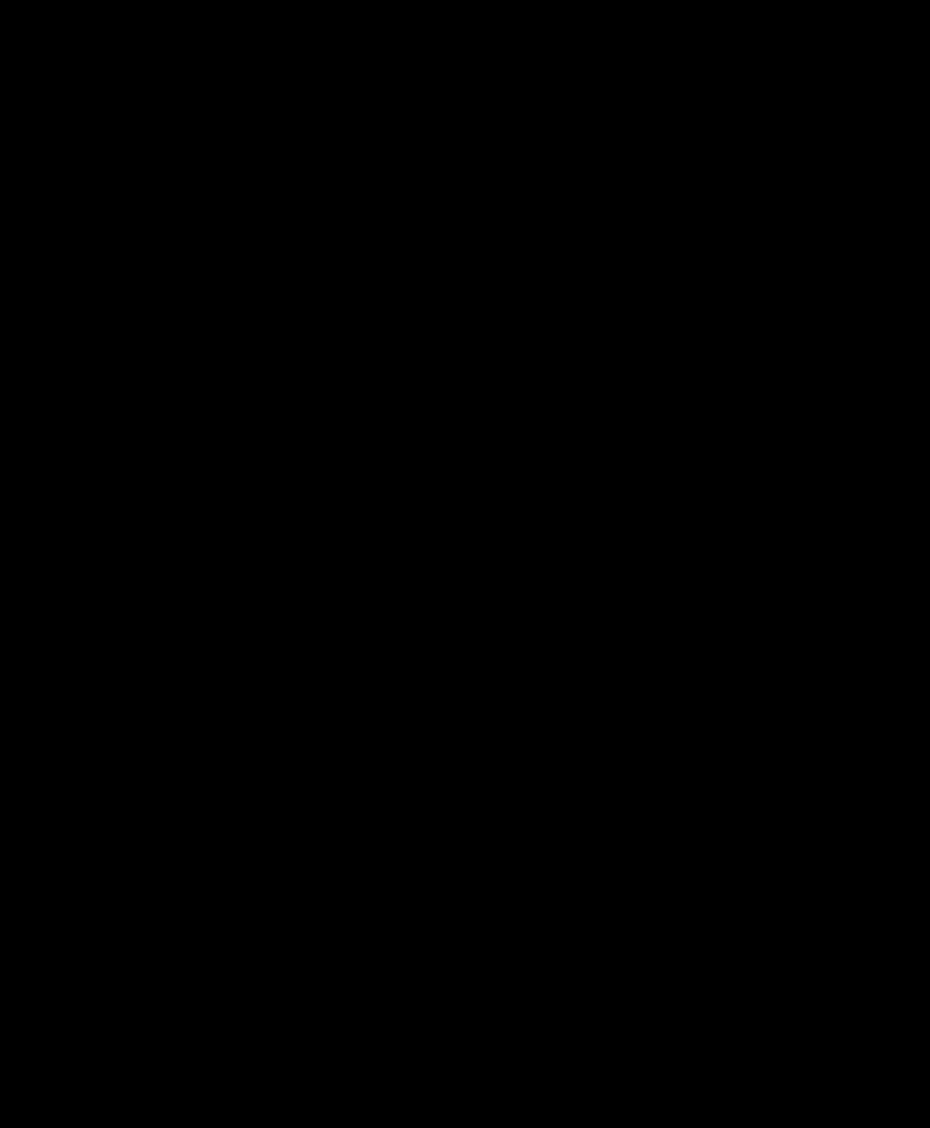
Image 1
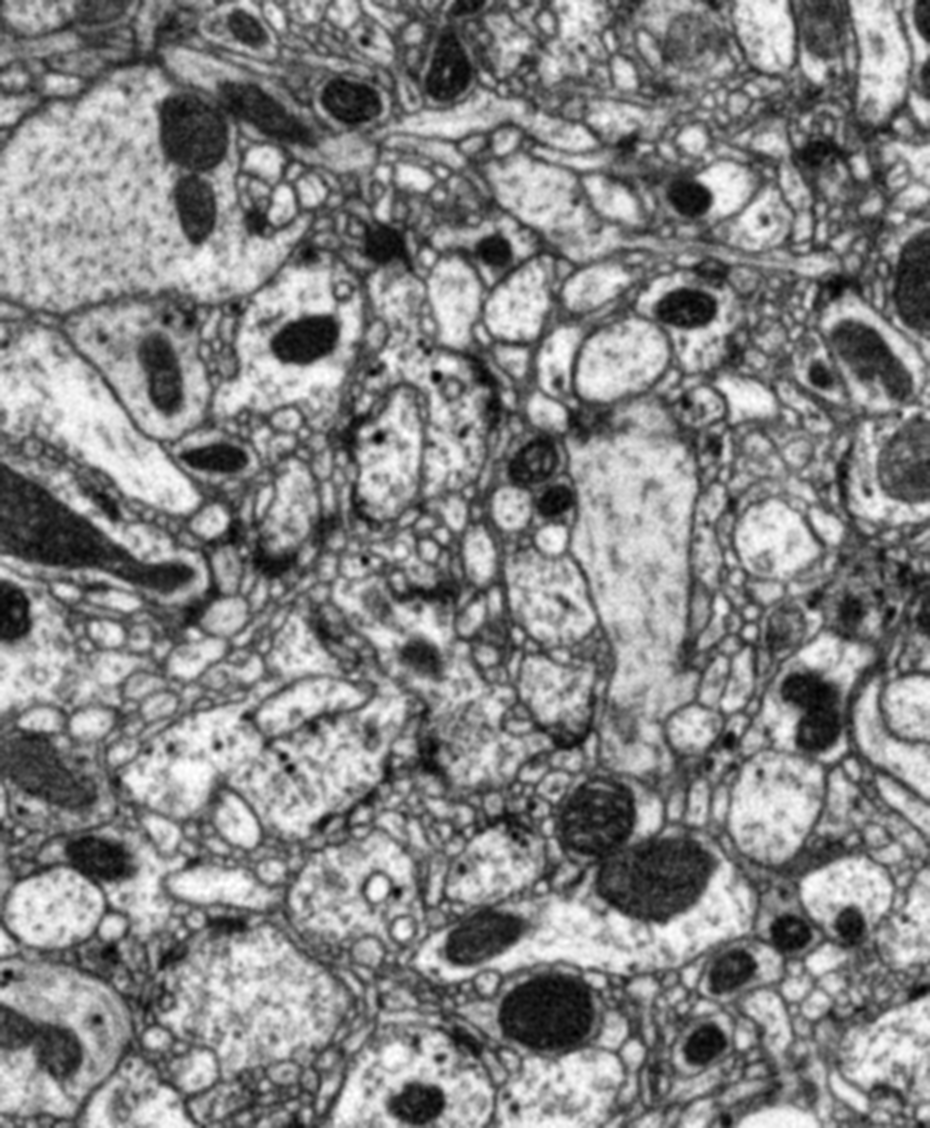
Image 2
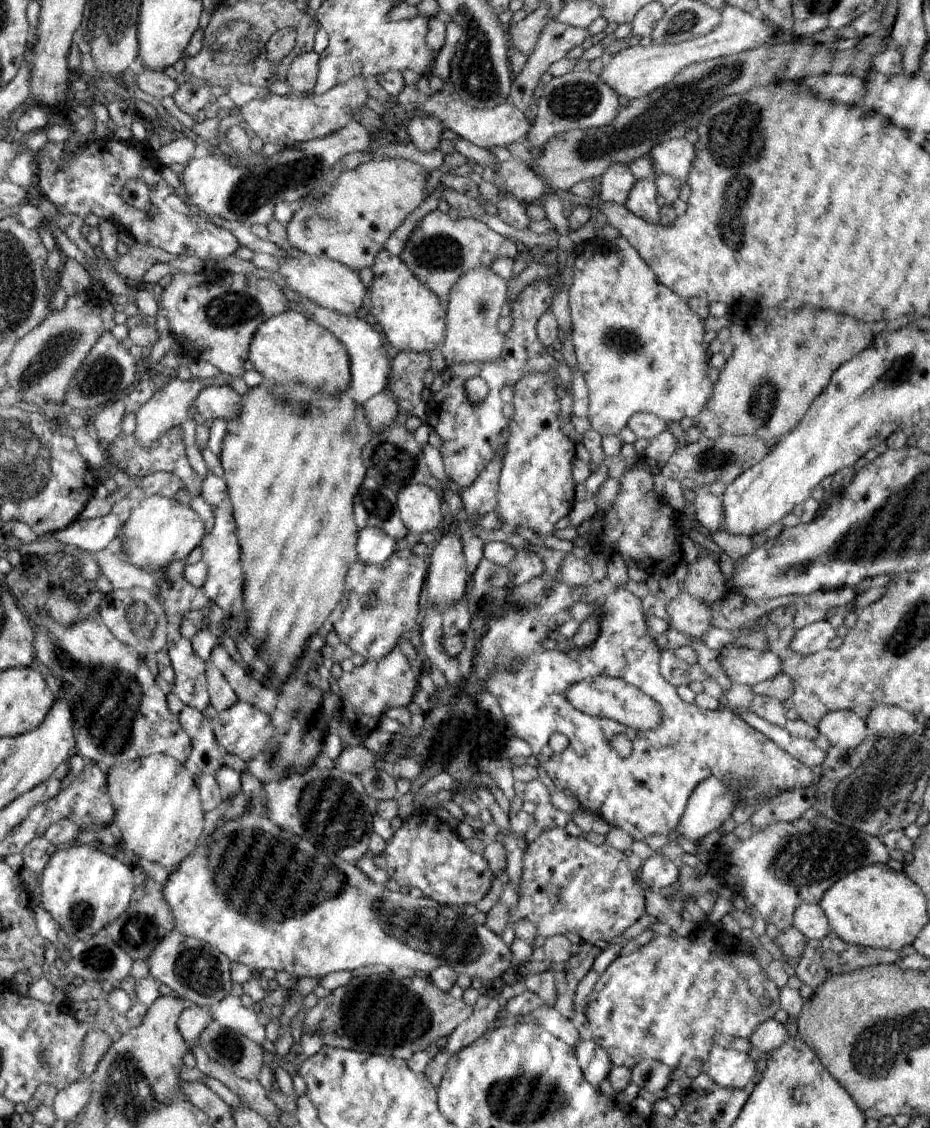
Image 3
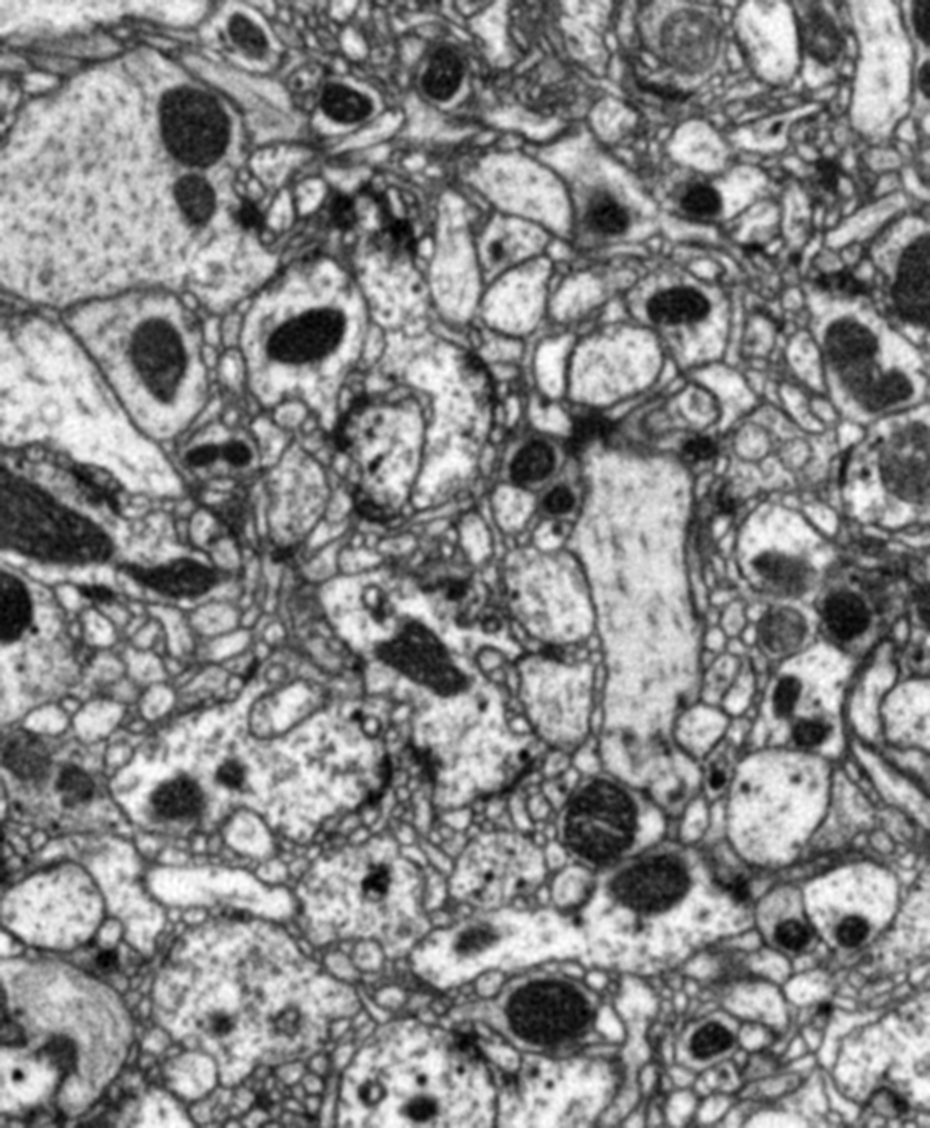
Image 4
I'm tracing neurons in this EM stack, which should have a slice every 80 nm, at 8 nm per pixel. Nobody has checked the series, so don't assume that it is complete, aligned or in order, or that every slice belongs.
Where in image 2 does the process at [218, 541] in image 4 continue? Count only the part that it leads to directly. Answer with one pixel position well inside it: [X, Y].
[225, 563]

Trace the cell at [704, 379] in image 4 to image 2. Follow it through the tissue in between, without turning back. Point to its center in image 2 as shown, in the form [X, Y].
[747, 398]

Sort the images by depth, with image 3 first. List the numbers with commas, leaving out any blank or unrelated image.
3, 2, 4

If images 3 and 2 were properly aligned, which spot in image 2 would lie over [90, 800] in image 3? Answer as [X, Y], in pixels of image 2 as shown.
[839, 800]

